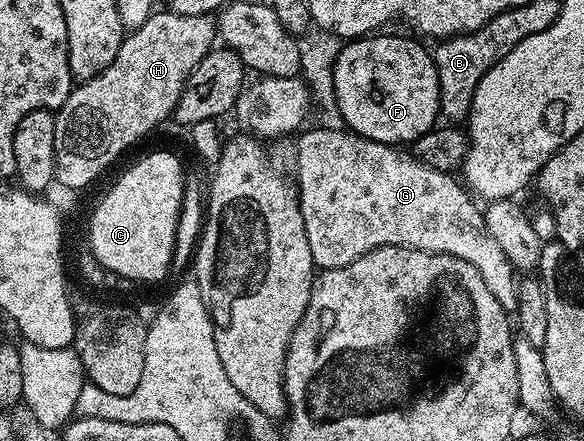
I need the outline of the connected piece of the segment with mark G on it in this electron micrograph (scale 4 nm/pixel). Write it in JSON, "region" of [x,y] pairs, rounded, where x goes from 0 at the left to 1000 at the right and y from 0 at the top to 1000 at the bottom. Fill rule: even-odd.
{"region":[[[592,290],[579,293],[521,293],[503,315],[502,413],[512,433],[512,469],[522,499],[522,535],[529,535],[529,571],[536,571],[541,605],[548,615],[584,608],[591,599],[604,599],[604,590],[654,558],[692,558],[743,576],[783,580],[810,599],[810,608],[824,617],[830,653],[837,653],[837,662],[851,671],[863,703],[880,707],[889,660],[884,608],[872,580],[865,580],[865,571],[858,567],[858,553],[851,553],[844,533],[834,526],[827,476],[812,467],[815,460],[796,429],[795,415],[779,395],[764,395],[728,372],[711,356],[709,347],[688,349],[688,338],[603,304]]]}

